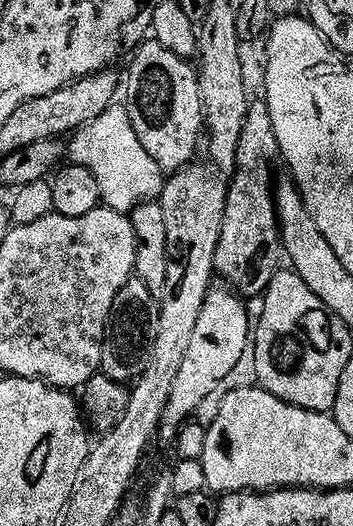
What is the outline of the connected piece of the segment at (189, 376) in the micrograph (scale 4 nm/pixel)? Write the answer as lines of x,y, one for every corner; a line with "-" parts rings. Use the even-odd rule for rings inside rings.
212,289
207,294
205,305
193,337
189,341
189,350
185,352
185,362
181,365
177,377
173,380
173,391
163,410
162,426
178,429
194,416
197,405
225,381
225,377
238,363
242,363
243,354
249,349
253,339
253,319
247,316
247,307
242,298
230,289

